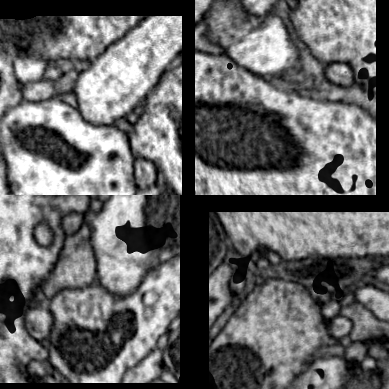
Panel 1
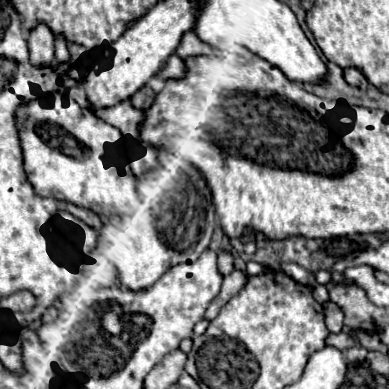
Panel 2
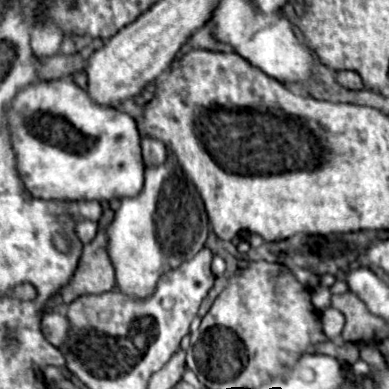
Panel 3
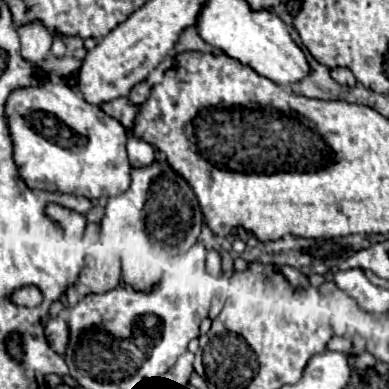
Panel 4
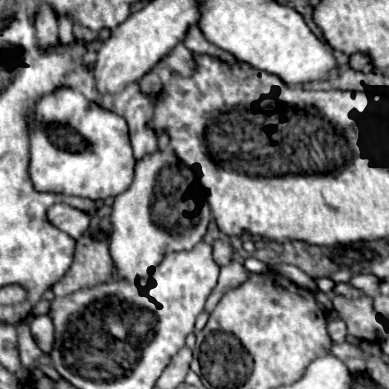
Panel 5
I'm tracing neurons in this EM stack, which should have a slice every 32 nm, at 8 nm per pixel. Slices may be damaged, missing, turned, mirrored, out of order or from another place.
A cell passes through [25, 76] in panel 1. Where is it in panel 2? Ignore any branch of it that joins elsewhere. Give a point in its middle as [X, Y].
[41, 42]

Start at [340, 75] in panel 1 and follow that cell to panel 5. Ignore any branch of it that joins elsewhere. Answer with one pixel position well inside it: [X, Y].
[361, 62]

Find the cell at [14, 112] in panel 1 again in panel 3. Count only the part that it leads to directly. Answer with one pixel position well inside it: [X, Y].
[68, 154]

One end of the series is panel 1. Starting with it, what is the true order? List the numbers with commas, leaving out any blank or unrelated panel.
1, 3, 4, 2, 5

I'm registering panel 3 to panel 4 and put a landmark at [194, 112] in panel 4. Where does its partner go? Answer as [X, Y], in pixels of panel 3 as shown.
[203, 111]

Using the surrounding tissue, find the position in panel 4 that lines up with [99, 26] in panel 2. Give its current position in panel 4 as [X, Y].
[97, 15]

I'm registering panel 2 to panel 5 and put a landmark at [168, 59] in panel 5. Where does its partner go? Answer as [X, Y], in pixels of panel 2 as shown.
[161, 70]

